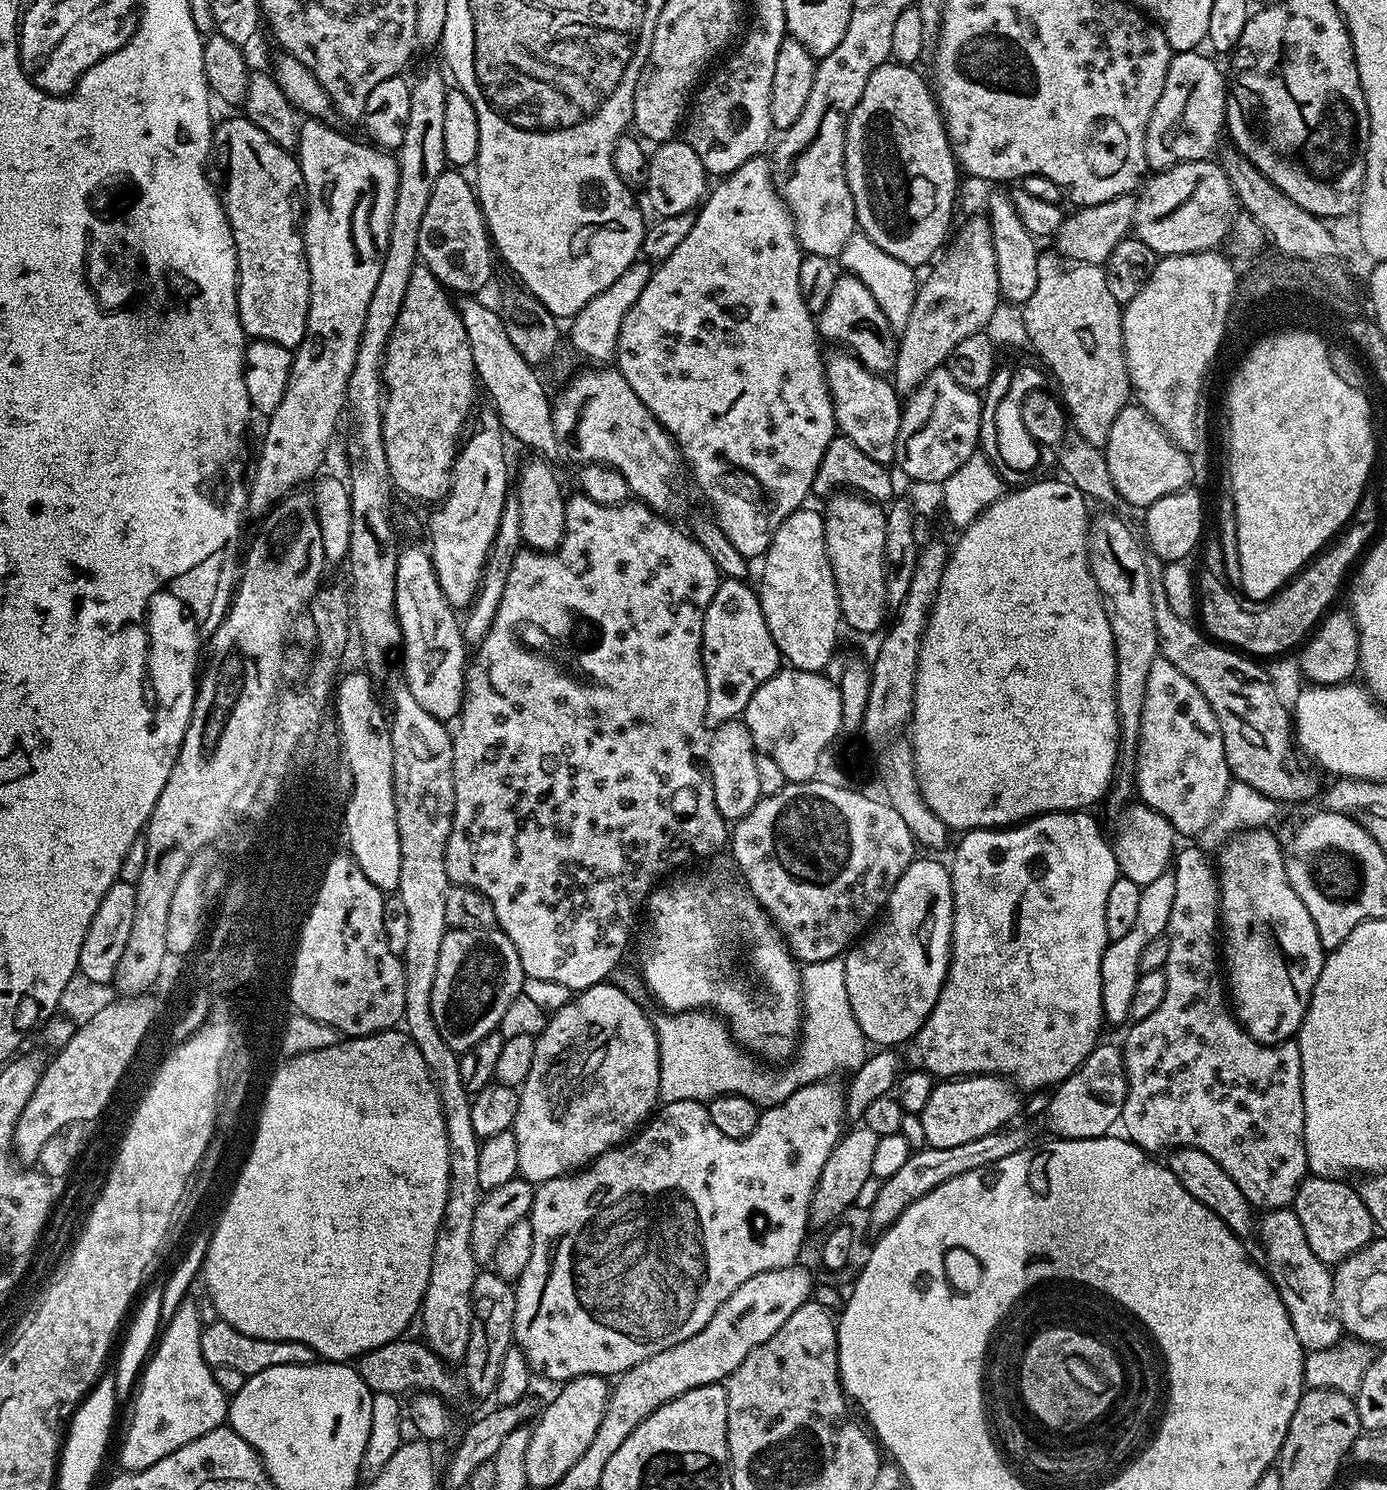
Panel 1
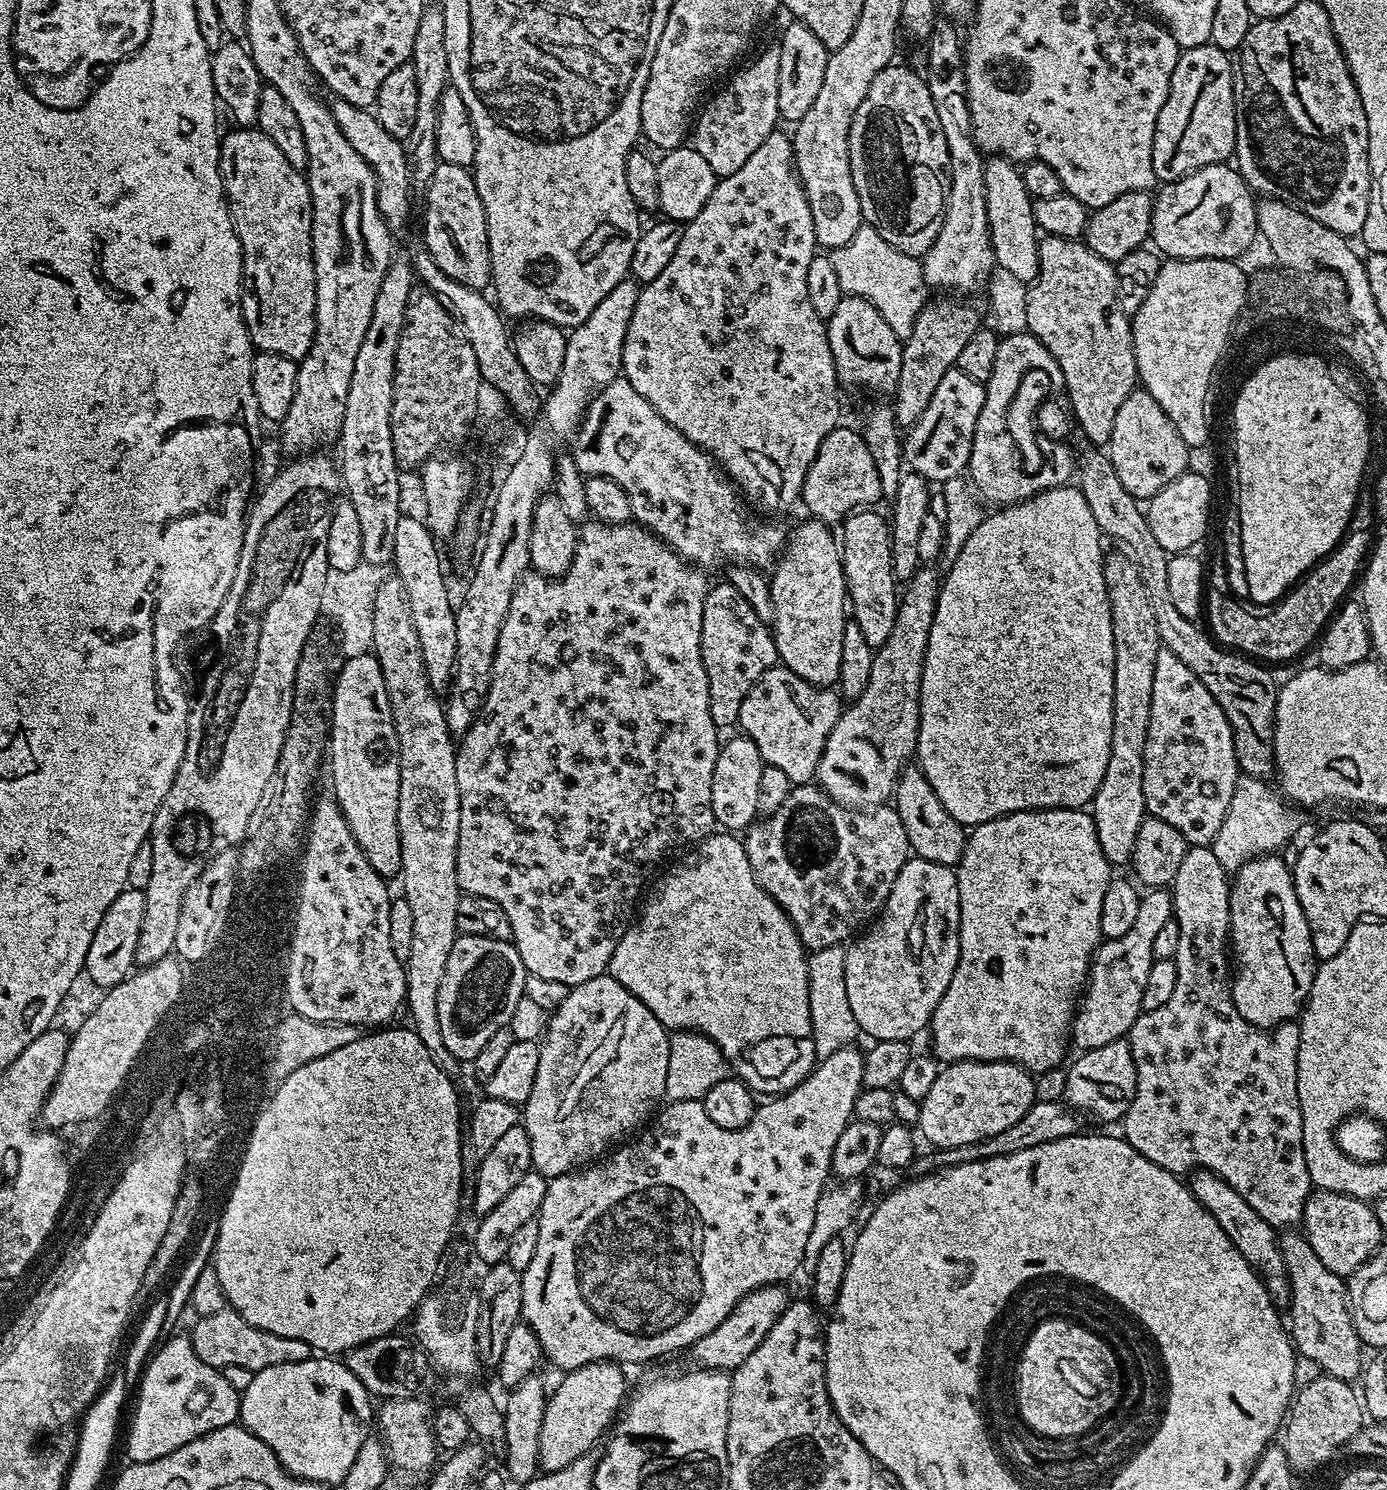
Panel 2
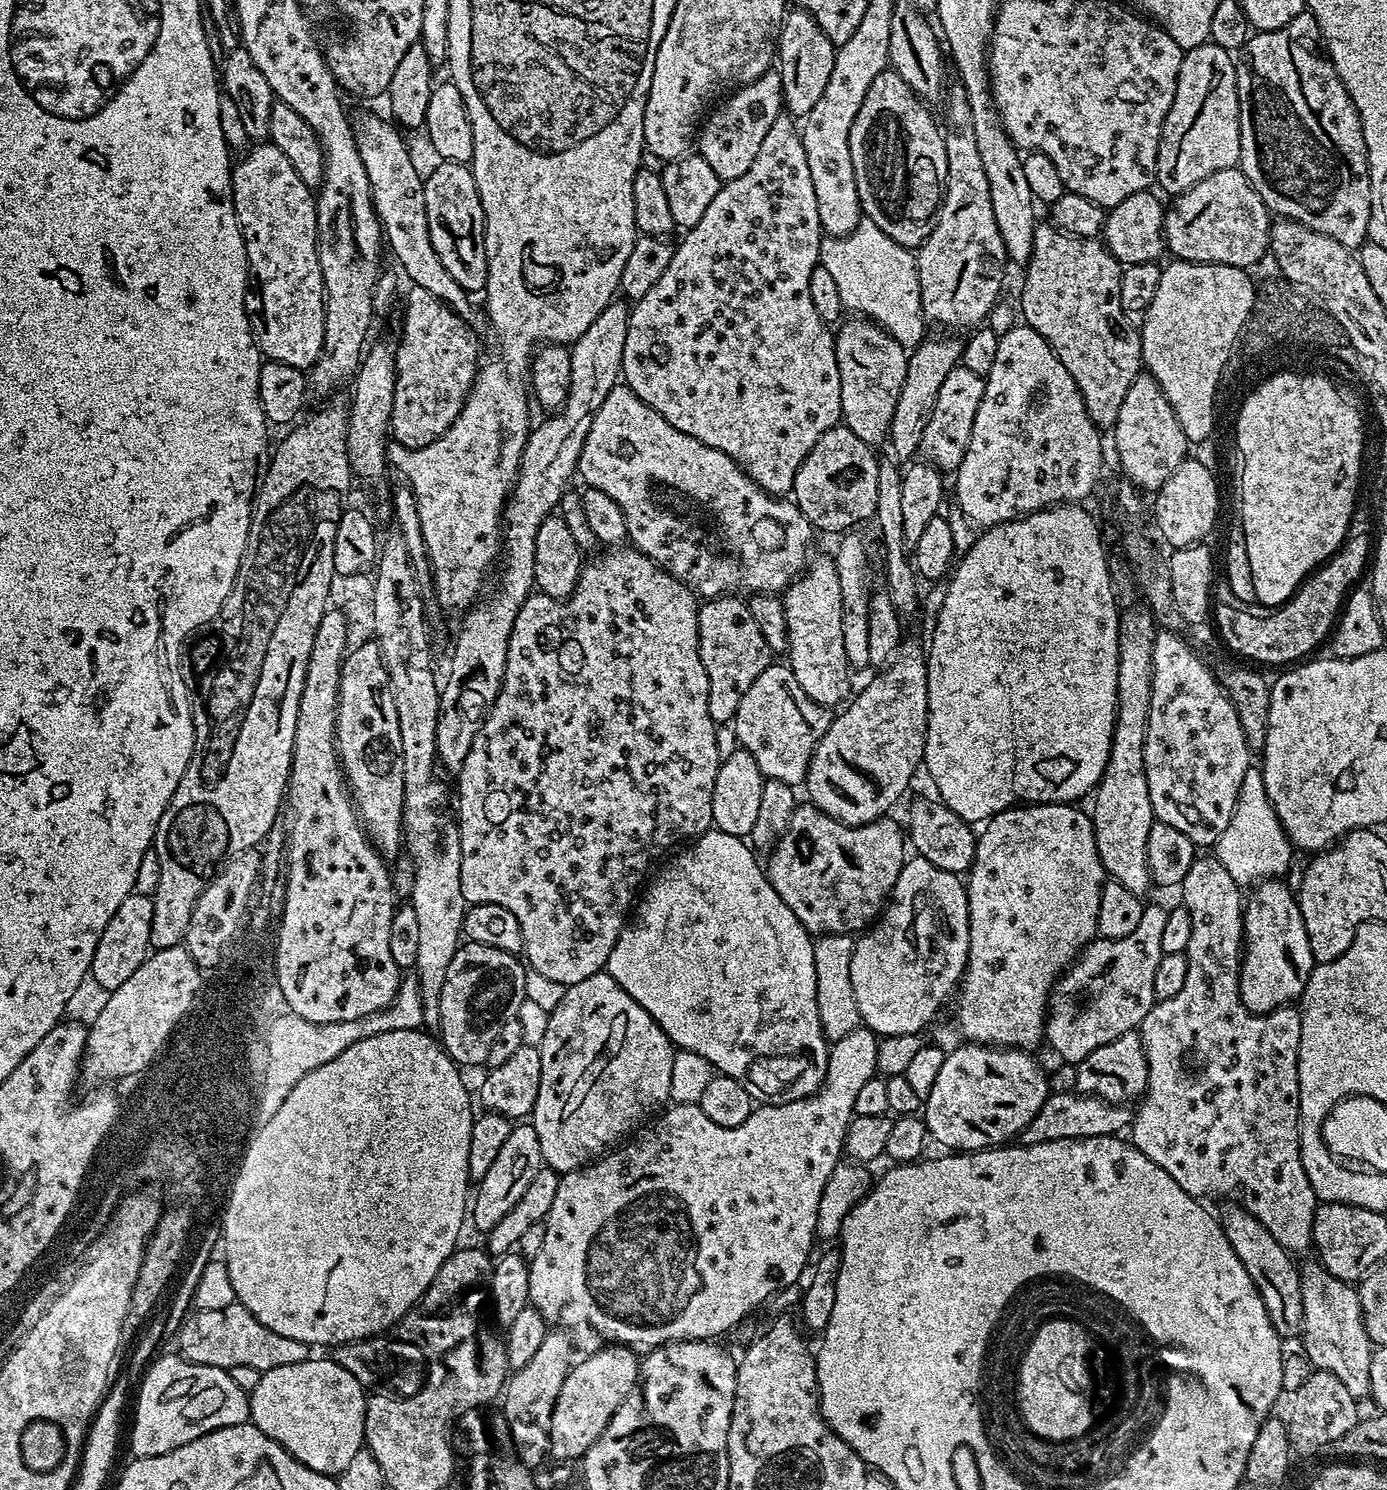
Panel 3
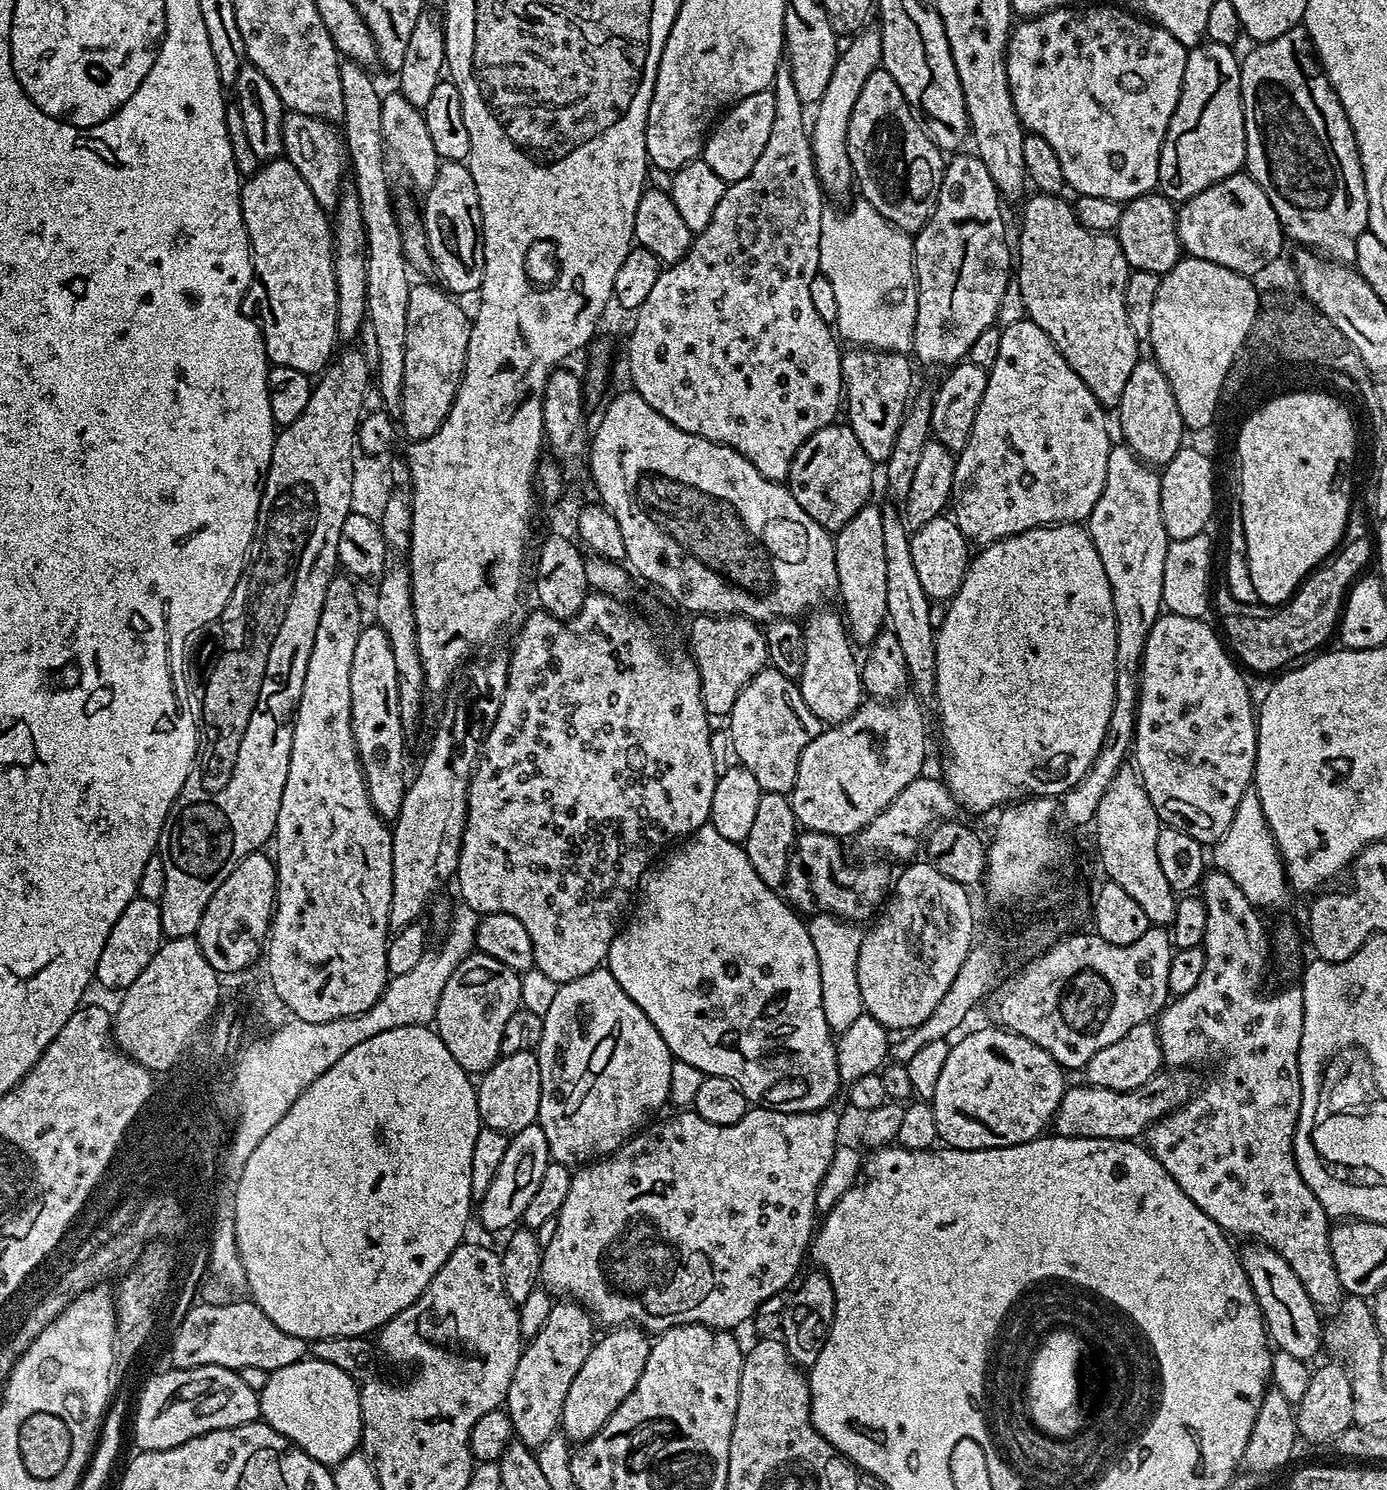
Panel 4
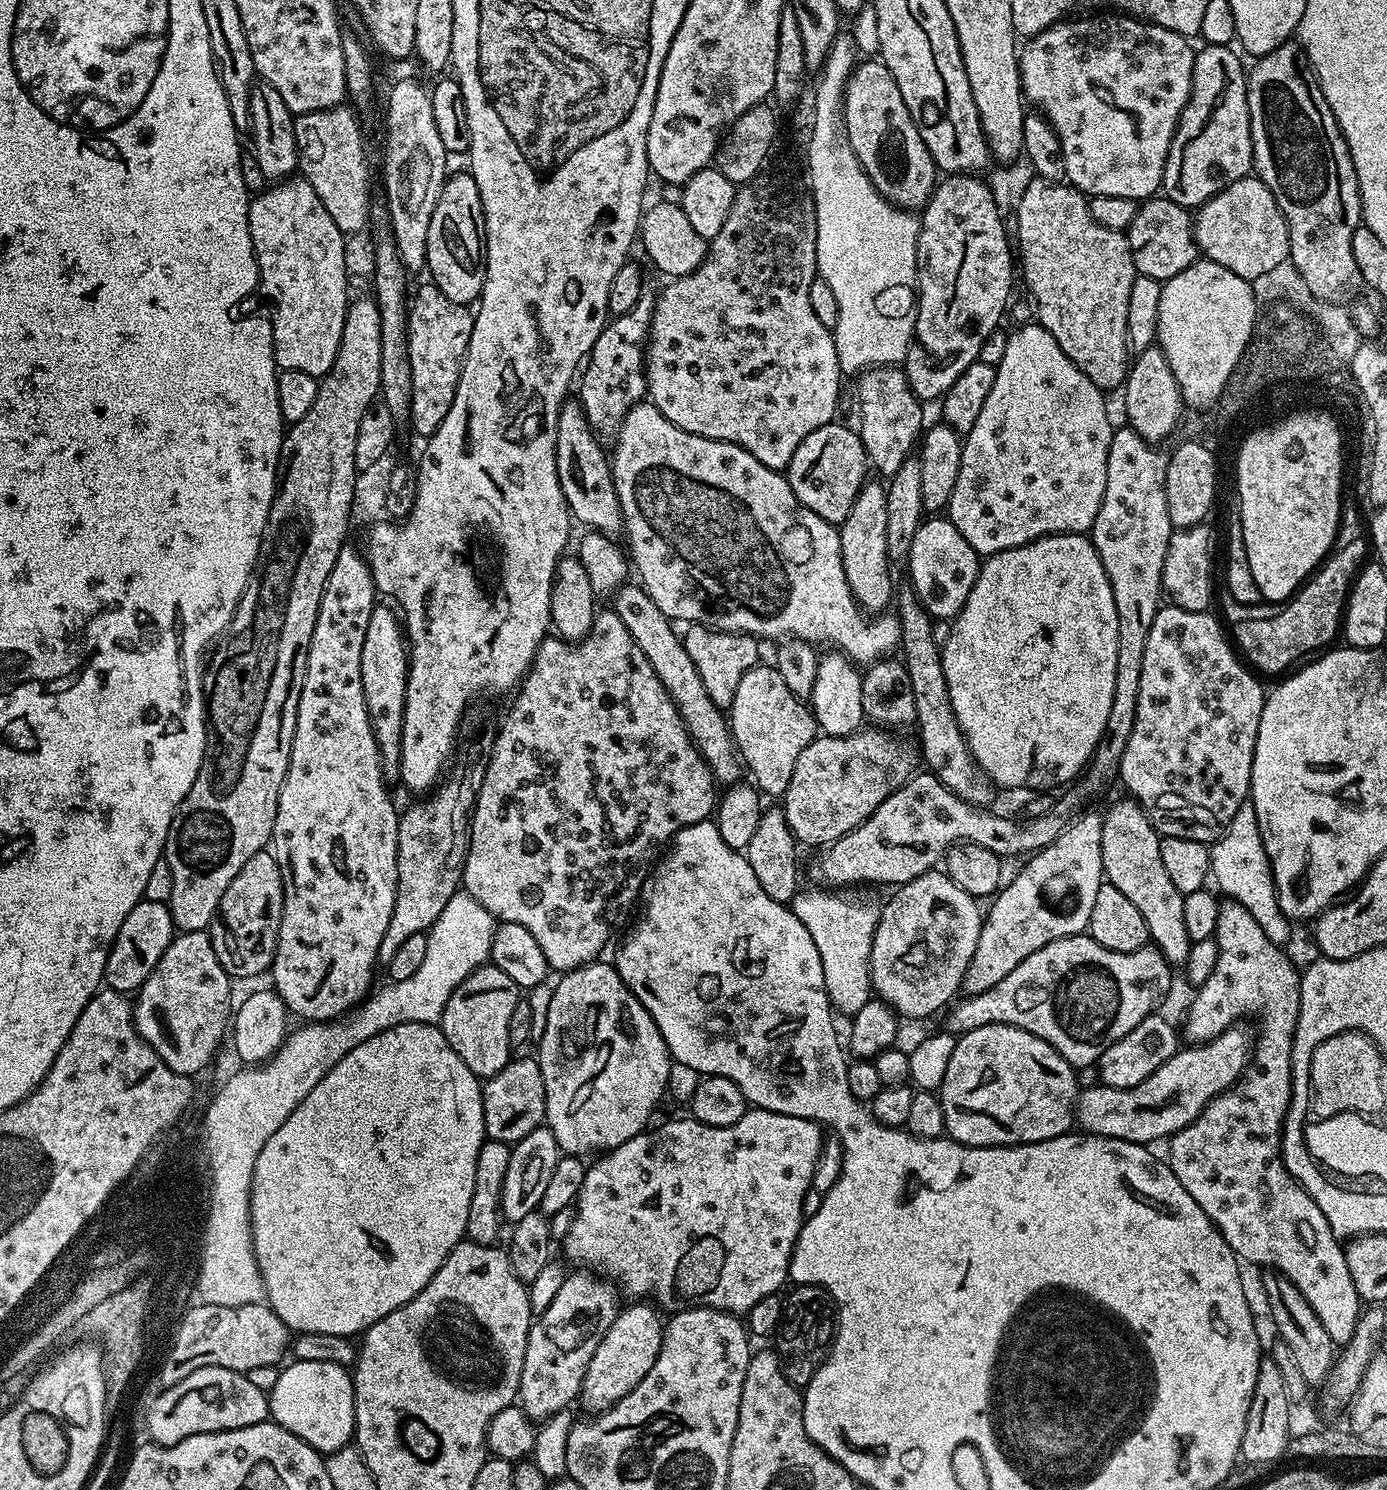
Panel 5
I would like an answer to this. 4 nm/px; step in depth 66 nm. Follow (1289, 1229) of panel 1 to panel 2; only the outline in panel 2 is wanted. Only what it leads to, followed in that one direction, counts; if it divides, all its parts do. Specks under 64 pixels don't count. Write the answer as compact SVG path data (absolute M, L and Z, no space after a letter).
M1285 1231L1279 1241L1292 1291L1290 1339L1295 1351L1306 1358L1312 1358L1321 1373L1344 1381L1355 1381L1355 1376L1357 1379L1362 1372L1362 1345L1348 1309L1345 1277L1326 1270L1318 1254L1314 1254L1314 1246L1310 1246L1308 1239L1299 1231Z

